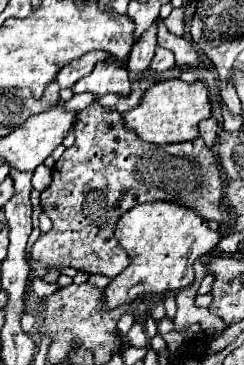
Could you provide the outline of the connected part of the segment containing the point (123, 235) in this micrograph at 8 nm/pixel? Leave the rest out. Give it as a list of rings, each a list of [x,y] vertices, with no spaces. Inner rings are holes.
[[[155,201],[143,203],[127,211],[115,225],[115,237],[119,245],[131,257],[130,264],[103,289],[101,303],[105,309],[133,303],[141,294],[155,295],[163,291],[179,291],[193,283],[193,259],[201,257],[219,243],[221,233],[211,231],[207,221],[175,203]],[[171,225],[171,227],[165,227]]]

